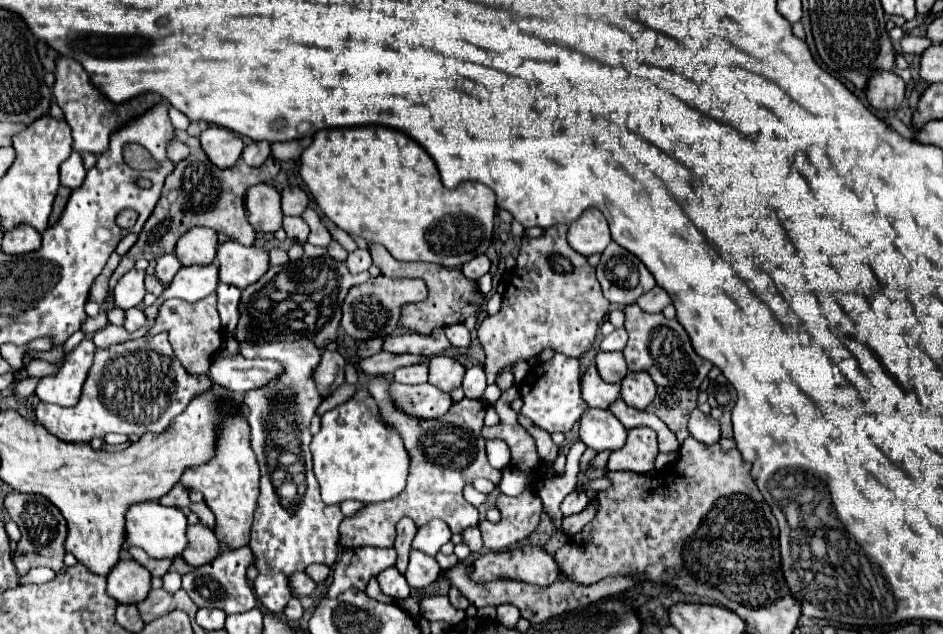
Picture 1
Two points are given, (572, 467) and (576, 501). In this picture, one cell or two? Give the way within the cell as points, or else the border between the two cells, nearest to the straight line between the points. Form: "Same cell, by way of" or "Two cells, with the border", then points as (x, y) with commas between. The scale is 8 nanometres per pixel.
Two cells, with the border (564, 517), (560, 509), (561, 502), (563, 502), (563, 500), (571, 492), (574, 492), (576, 490)

